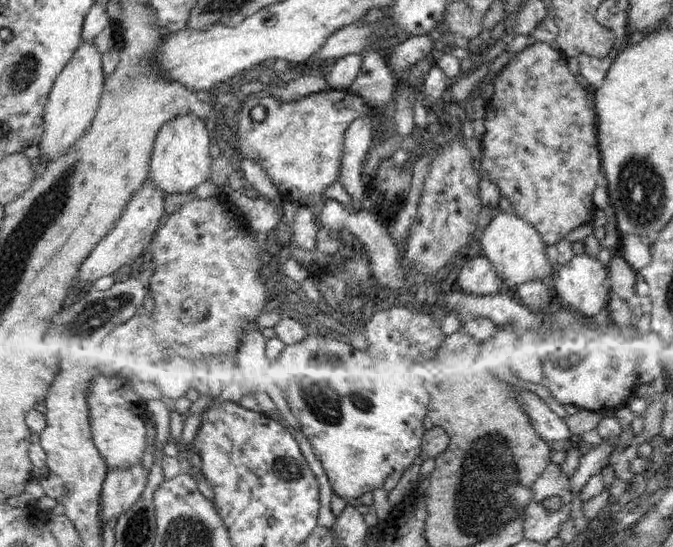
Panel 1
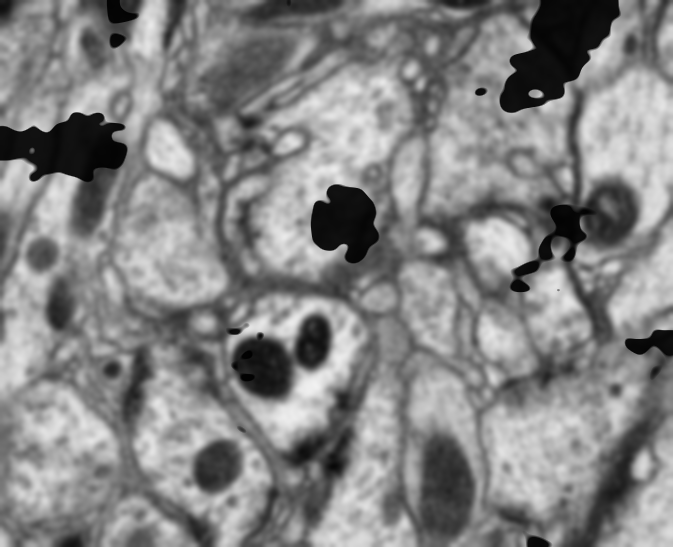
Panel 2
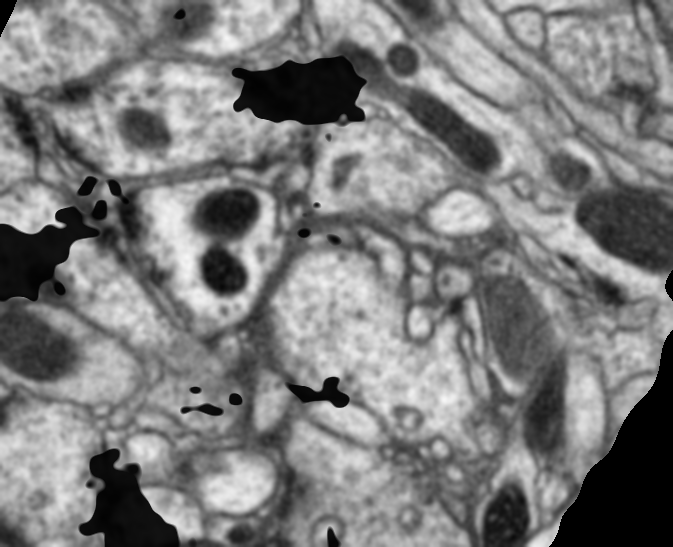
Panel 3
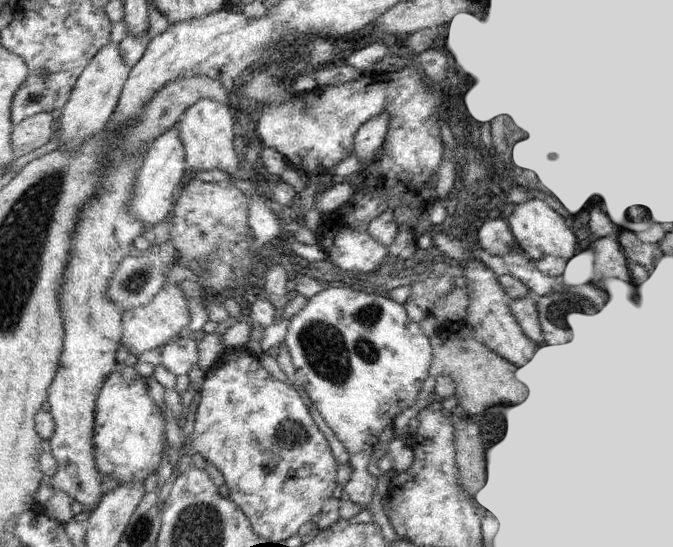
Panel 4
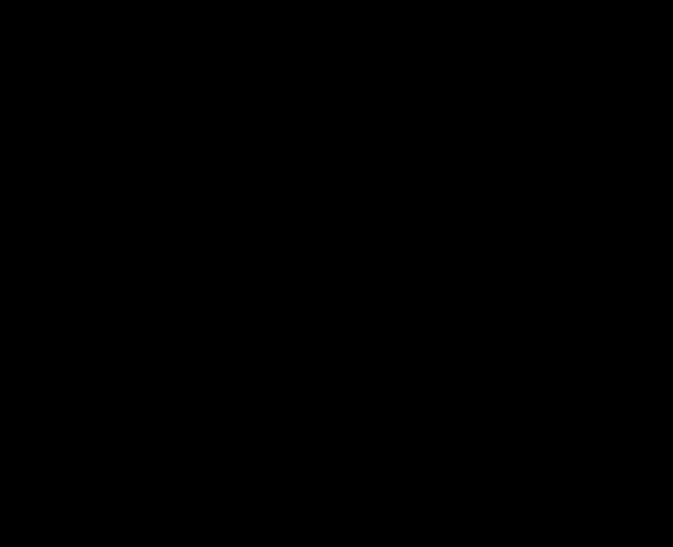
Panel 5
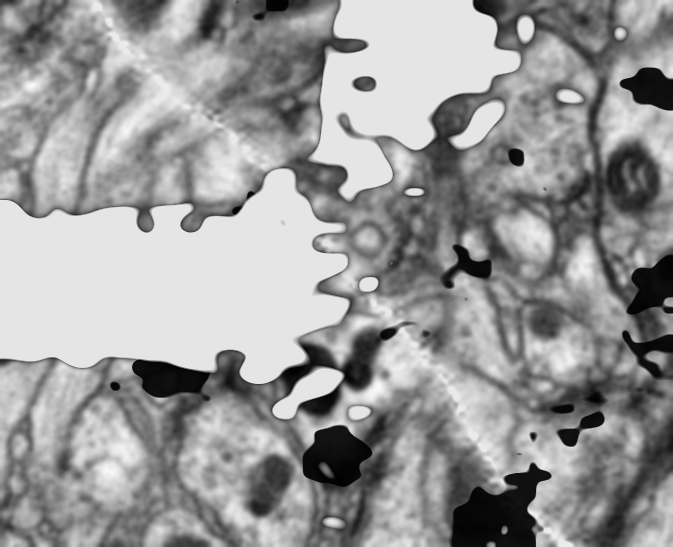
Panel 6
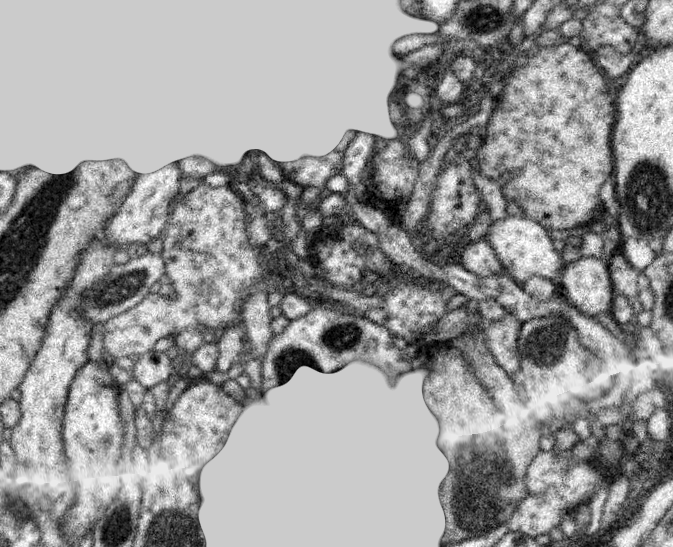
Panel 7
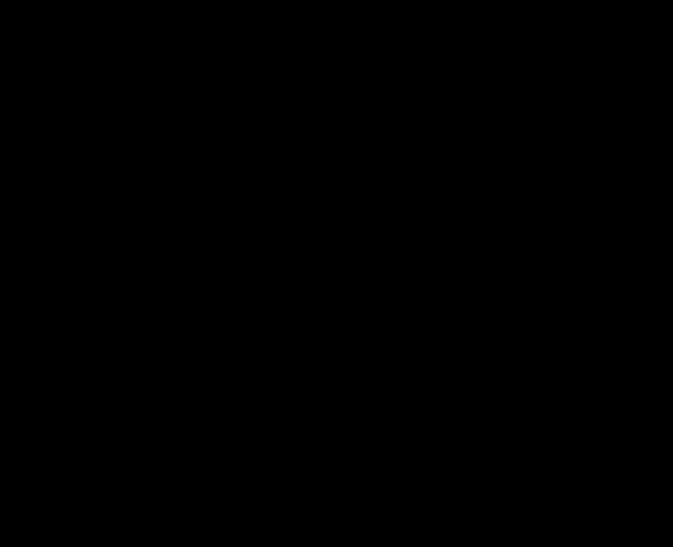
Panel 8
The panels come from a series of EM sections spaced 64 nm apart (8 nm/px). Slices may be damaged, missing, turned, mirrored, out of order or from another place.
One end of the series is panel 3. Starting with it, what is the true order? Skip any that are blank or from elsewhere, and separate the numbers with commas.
3, 2, 6, 4, 7, 1

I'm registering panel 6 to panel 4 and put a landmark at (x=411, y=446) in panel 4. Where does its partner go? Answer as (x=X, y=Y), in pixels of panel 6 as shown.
(x=380, y=477)

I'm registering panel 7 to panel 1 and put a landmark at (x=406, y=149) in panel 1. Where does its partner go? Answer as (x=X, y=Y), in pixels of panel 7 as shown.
(x=412, y=148)

